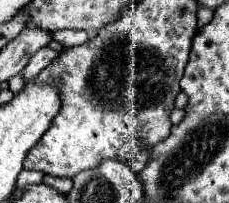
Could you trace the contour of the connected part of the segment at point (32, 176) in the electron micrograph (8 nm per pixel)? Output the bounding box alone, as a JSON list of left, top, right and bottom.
[17,169,45,187]

